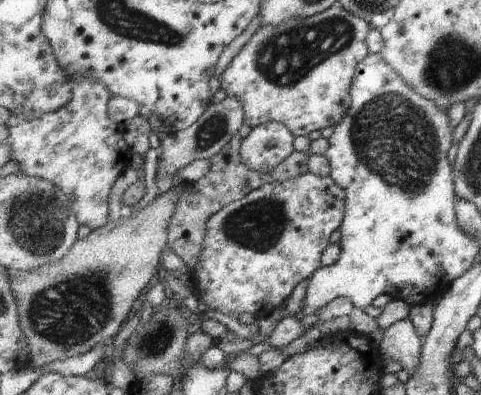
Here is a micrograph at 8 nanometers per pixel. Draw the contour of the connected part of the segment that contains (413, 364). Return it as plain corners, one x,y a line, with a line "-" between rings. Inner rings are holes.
409,318
394,322
384,329
385,336
379,345
383,357
399,361
410,378
419,366
424,339
418,338
416,329

